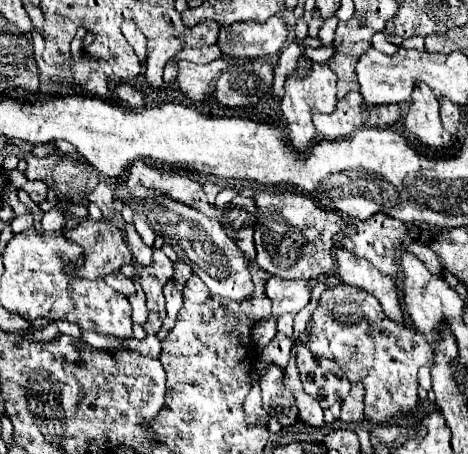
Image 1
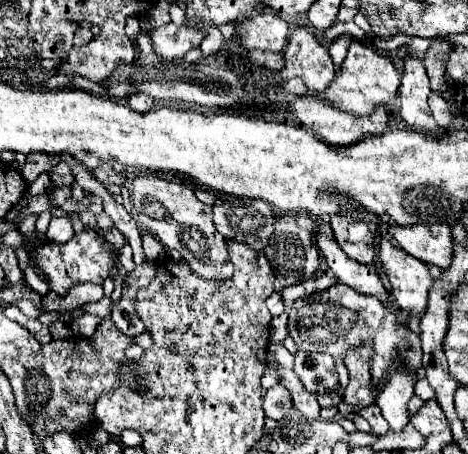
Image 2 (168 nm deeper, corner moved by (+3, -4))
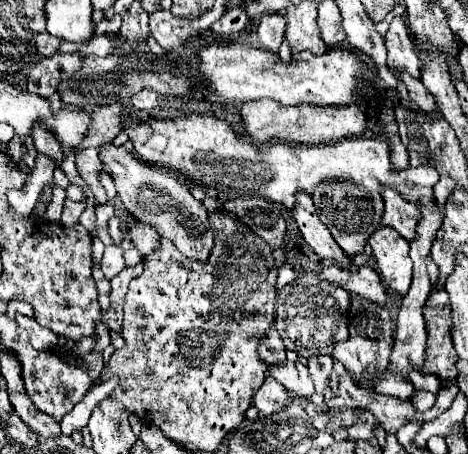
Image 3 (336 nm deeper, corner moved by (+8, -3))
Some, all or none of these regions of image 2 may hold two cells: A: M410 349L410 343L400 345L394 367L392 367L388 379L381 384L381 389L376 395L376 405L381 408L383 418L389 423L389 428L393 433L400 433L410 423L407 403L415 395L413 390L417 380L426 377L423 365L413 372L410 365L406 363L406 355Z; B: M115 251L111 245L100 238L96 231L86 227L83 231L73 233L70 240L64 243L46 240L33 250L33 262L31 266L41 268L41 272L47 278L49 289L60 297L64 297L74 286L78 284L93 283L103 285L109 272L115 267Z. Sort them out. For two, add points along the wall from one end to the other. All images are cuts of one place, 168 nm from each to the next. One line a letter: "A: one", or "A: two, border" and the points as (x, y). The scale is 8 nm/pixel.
A: one
B: one

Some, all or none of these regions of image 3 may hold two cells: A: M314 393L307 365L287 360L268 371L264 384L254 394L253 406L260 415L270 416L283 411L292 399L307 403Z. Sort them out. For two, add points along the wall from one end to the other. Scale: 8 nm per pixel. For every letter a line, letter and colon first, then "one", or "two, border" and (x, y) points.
A: two, border (268, 374), (274, 377), (292, 398)

